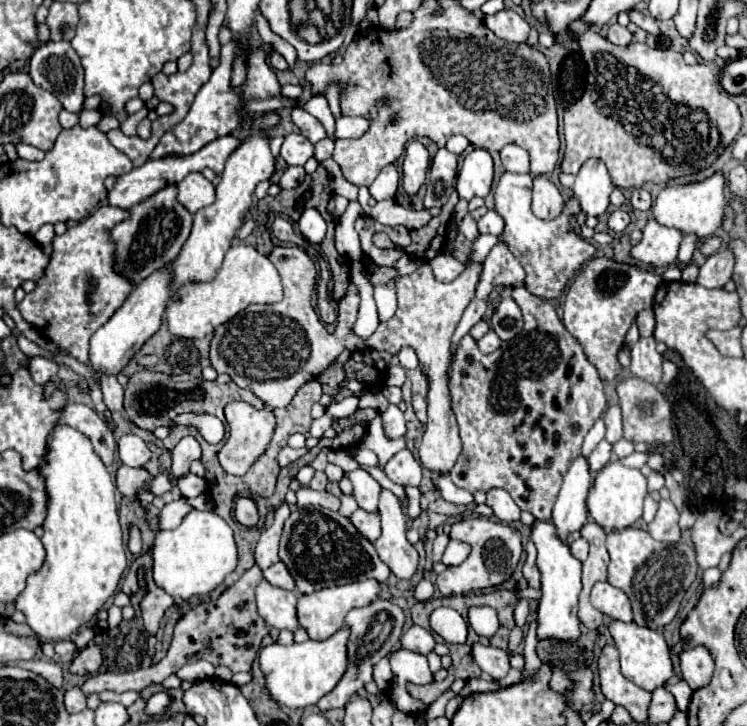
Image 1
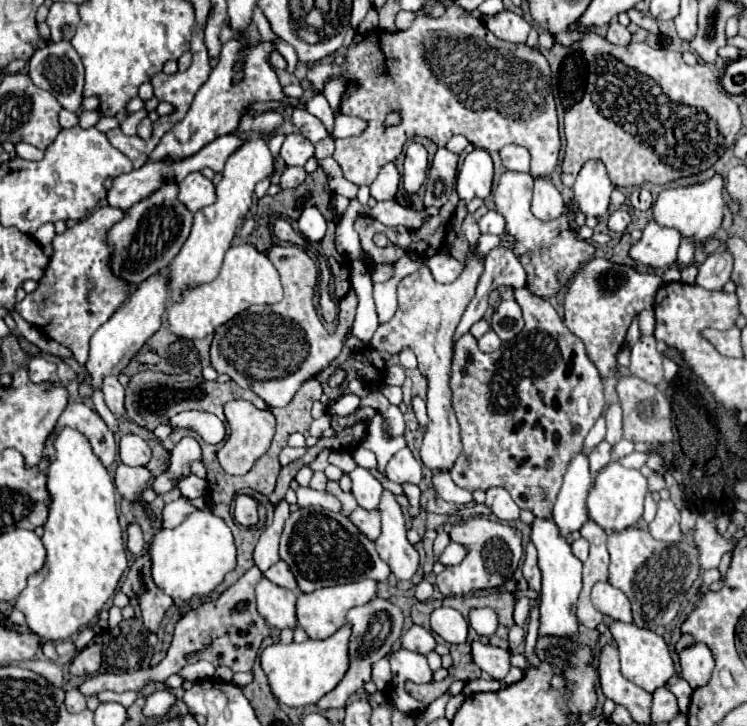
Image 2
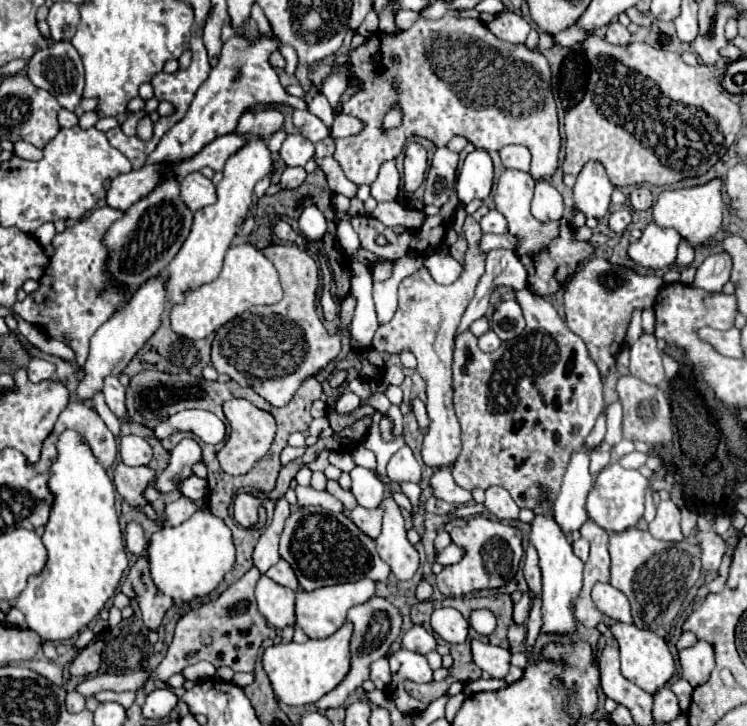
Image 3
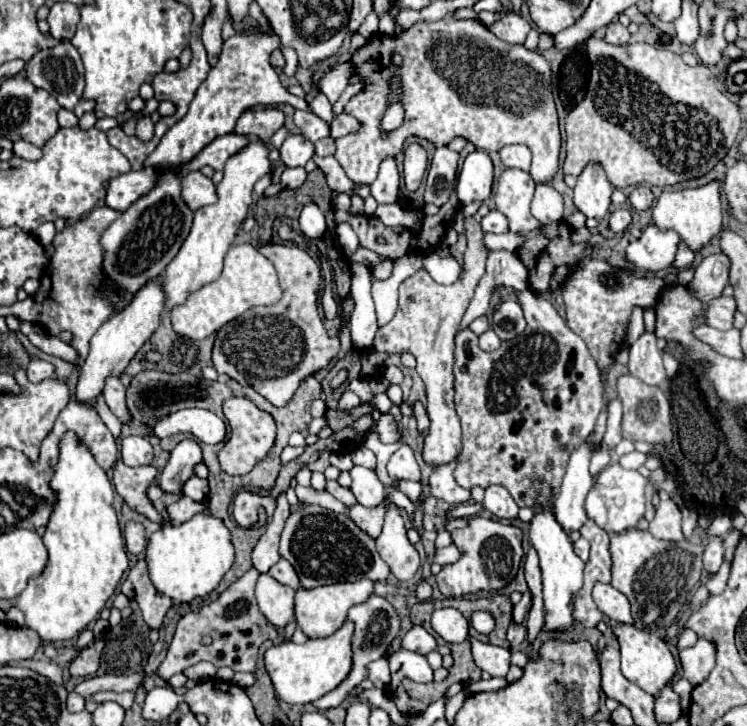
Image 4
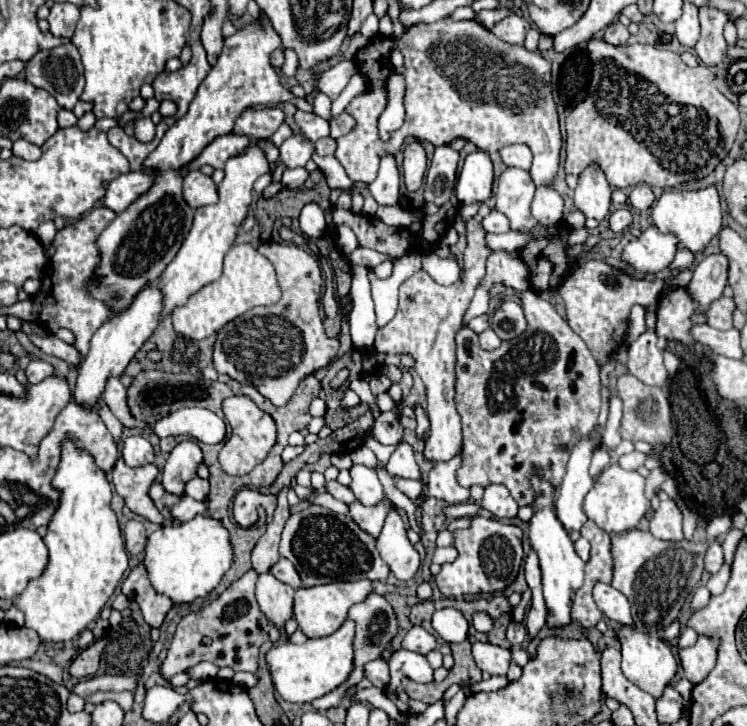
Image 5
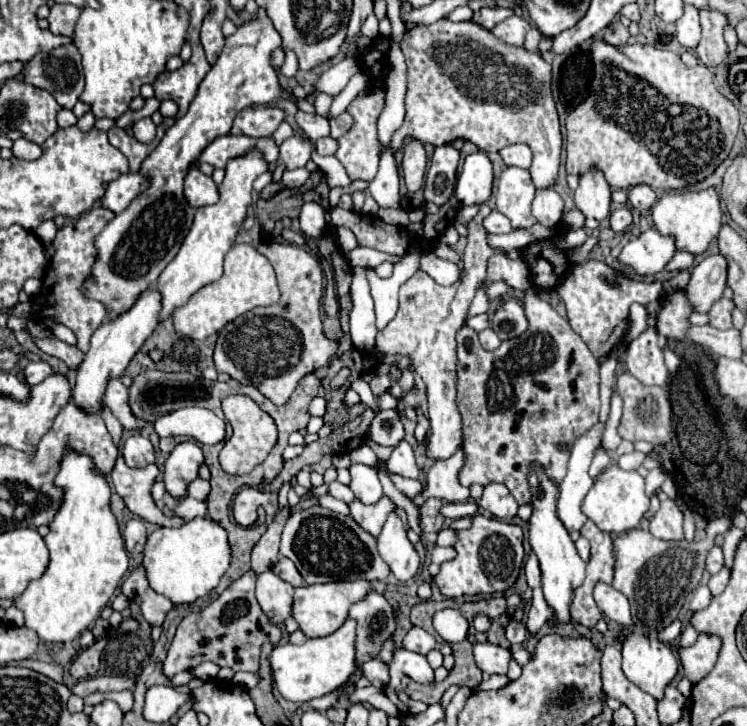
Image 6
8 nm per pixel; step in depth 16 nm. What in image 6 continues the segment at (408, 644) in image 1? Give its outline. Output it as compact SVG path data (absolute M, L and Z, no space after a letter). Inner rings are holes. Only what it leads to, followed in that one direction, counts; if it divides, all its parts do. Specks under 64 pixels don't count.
M414 626L402 640L402 648L406 650L412 650L412 652L418 652L418 654L428 654L430 650L438 648L436 640L432 634L428 634L424 628L420 626Z

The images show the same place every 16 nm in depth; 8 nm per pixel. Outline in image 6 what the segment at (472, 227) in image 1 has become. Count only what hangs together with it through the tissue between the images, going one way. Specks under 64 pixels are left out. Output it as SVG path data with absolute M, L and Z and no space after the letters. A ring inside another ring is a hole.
M486 204L466 224L467 245L463 254L462 276L452 286L436 284L426 272L418 270L400 286L400 308L394 320L378 330L376 348L382 354L408 354L414 360L416 372L422 376L428 390L428 418L430 434L426 438L426 456L432 460L446 460L462 446L462 422L456 412L456 332L462 328L470 302L484 282L486 262L494 248L486 242L486 230L482 220L490 214Z

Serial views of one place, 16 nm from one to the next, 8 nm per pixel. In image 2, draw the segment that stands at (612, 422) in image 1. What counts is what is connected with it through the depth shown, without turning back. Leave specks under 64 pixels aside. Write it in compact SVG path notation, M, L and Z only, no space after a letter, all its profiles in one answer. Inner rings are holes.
M612 404L606 408L606 442L616 444L622 440L622 410L618 404Z

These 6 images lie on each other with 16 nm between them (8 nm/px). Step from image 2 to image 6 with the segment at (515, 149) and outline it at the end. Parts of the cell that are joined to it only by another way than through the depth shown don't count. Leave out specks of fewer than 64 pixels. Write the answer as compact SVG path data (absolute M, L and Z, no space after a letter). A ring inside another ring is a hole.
M526 144L506 146L506 148L500 150L500 156L502 156L506 166L518 166L518 168L524 168L524 170L528 170L530 162L532 162L532 152Z

